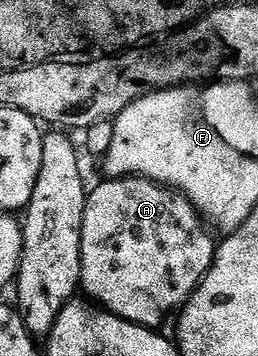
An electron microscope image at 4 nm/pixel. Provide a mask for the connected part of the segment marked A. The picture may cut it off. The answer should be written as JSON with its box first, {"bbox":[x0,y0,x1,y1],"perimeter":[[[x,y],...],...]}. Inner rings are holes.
{"bbox":[80,176,218,329],"perimeter":[[[145,176],[104,178],[96,189],[89,191],[82,218],[80,287],[83,295],[118,318],[143,328],[163,329],[164,319],[171,312],[179,313],[210,270],[218,243],[212,235],[213,229],[204,217],[175,188],[155,184]]]}

